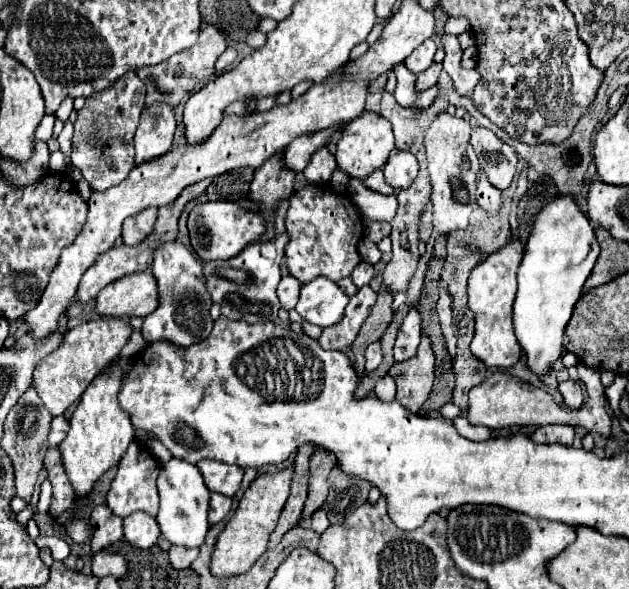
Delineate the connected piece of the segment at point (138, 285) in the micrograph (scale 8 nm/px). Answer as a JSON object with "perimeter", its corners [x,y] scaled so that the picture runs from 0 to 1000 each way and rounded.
{"perimeter":[[[238,458],[216,462],[216,469],[200,469],[197,475],[184,475],[184,482],[165,489],[153,506],[153,530],[181,540],[229,540],[242,533],[248,520],[251,489]]]}

